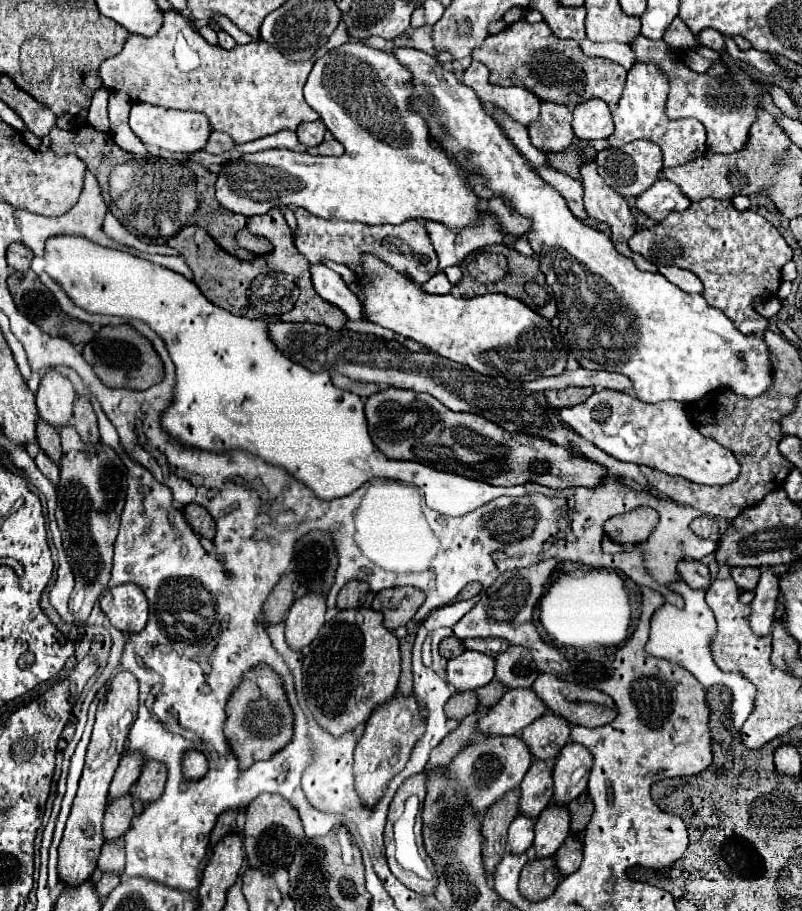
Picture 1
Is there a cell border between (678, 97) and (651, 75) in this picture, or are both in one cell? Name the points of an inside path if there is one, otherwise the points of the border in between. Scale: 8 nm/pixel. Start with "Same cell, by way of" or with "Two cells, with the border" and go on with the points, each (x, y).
Two cells, with the border (637, 62), (654, 62), (668, 76), (669, 93), (665, 104), (666, 117), (669, 117), (671, 120), (685, 118), (698, 120), (706, 128), (708, 149)

